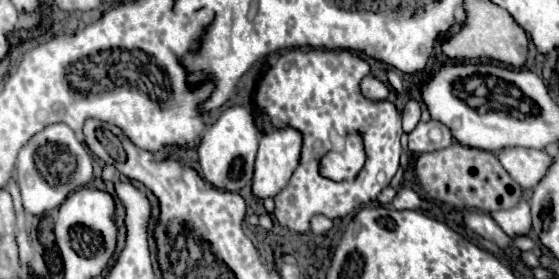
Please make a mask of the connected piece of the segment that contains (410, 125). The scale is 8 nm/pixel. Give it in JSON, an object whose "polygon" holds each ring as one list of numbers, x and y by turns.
{"polygon":[[408,100,402,110,402,128,404,132,414,130,414,126,420,122,420,104,416,100]]}

